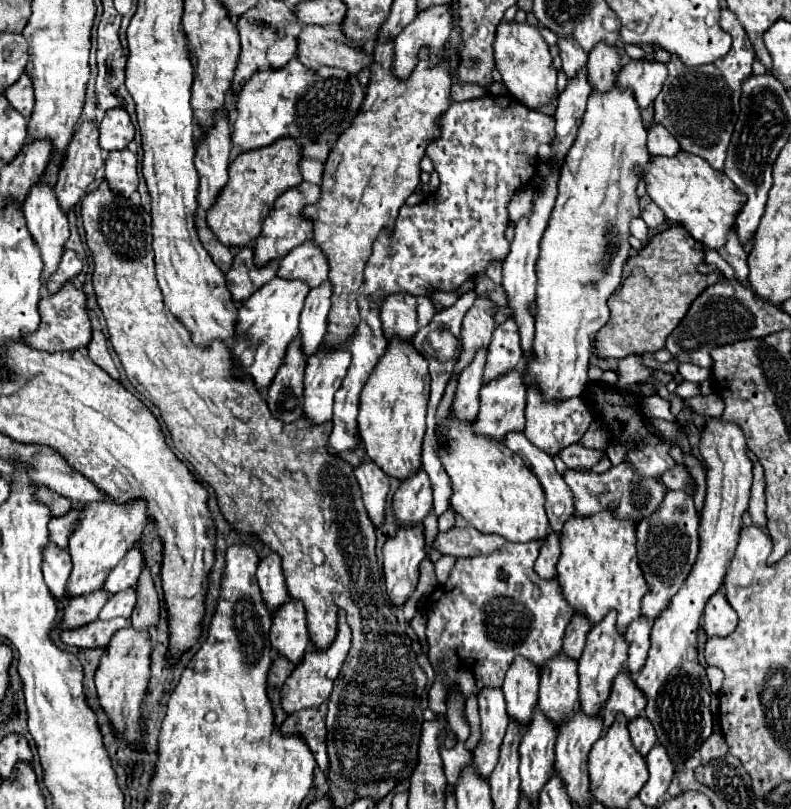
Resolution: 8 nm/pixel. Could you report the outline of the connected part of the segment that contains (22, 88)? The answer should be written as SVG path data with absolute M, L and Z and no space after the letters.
M26 73L20 75L18 83L14 83L14 87L10 87L10 91L6 91L6 97L10 99L10 105L16 111L20 111L26 119L32 115L34 87L30 87L30 77Z

